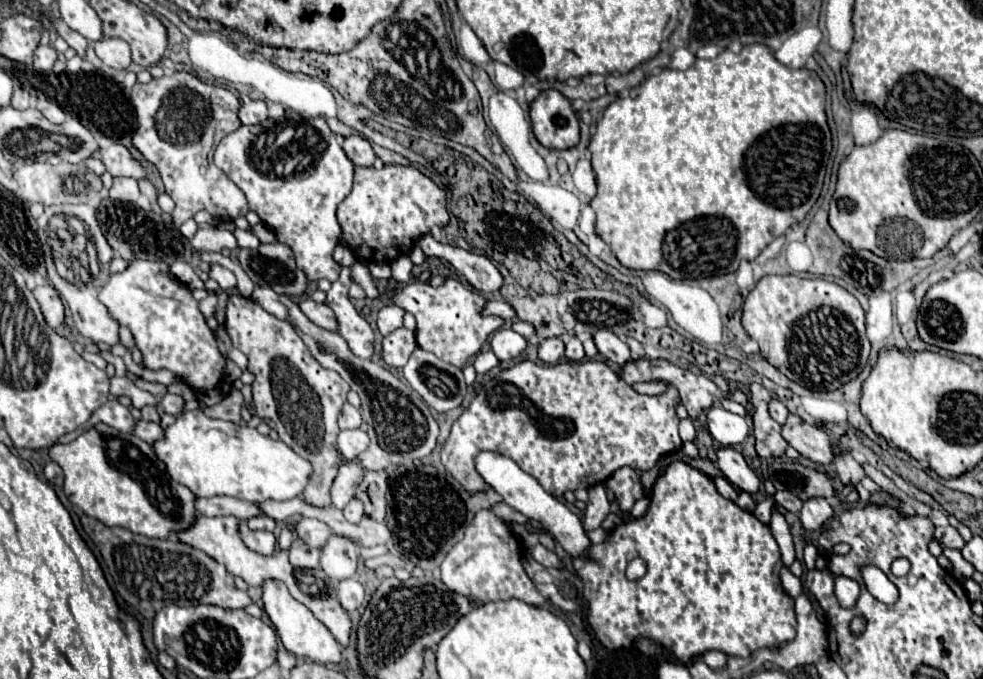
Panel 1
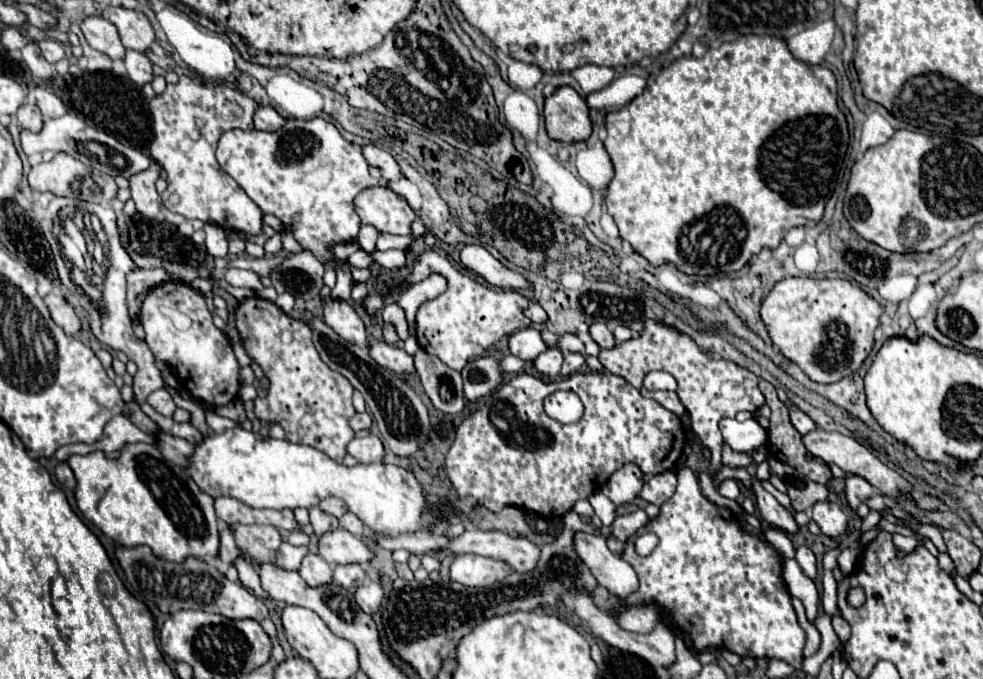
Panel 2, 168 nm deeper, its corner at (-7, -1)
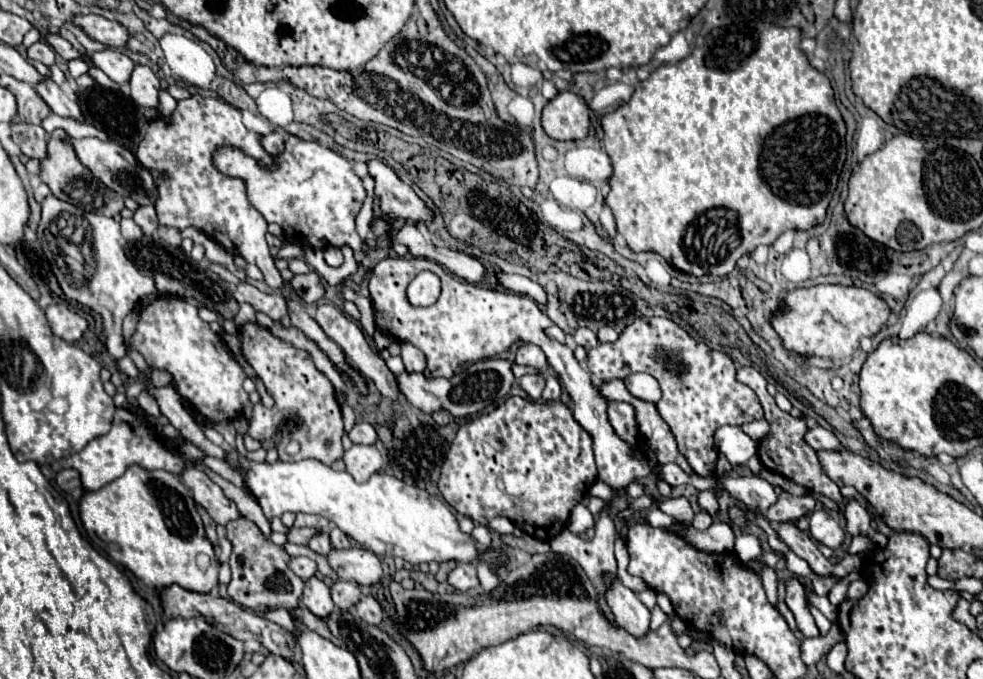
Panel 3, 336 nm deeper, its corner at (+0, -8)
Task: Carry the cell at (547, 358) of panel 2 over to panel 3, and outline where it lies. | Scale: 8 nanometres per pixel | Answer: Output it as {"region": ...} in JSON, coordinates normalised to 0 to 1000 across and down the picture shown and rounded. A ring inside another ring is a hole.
{"region":[[[530,554],[528,557],[528,568],[542,586],[542,589],[550,589],[550,577],[554,568],[554,554]]]}

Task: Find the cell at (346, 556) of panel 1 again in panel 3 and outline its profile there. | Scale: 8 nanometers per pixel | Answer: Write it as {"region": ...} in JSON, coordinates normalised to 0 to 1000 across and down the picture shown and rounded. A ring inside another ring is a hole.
{"region":[[[343,854],[337,863],[337,881],[345,898],[357,898],[367,884],[367,866],[359,857]]]}

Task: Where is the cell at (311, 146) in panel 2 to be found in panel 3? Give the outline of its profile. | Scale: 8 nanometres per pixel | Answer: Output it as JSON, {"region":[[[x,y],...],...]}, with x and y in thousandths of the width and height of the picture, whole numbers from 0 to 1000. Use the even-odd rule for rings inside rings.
{"region":[[[304,206],[300,212],[292,212],[290,224],[280,233],[282,250],[278,253],[266,247],[261,236],[249,230],[241,218],[223,218],[217,239],[227,256],[243,259],[251,268],[255,300],[272,327],[284,330],[290,351],[322,368],[335,362],[345,365],[349,359],[355,359],[359,368],[369,368],[369,353],[361,339],[361,321],[373,286],[367,262],[359,256],[359,242],[347,227],[318,206]]]}

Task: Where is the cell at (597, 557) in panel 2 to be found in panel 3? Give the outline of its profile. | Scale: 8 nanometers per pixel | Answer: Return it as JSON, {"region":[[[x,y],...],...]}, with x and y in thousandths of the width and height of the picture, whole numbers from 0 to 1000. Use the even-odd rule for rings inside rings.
{"region":[[[624,854],[624,860],[620,863],[617,887],[622,892],[622,901],[626,904],[628,919],[636,931],[646,940],[656,940],[656,934],[660,934],[660,895],[646,878],[646,872],[636,866],[630,854]]]}

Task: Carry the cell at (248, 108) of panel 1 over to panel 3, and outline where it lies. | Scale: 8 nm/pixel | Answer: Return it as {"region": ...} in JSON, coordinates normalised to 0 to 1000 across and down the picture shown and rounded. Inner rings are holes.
{"region":[[[276,194],[276,197],[268,200],[266,212],[268,212],[268,218],[270,218],[276,230],[282,230],[282,227],[286,227],[286,221],[290,221],[290,206],[288,206],[288,200],[286,200],[284,194]]]}

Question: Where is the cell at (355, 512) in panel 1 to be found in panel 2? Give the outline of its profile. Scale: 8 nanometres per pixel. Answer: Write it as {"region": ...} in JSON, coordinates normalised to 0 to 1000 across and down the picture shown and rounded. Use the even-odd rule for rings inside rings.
{"region":[[[352,756],[350,761],[346,761],[346,773],[352,782],[356,782],[358,788],[362,788],[362,791],[368,791],[368,785],[370,785],[370,770],[366,770],[366,761],[364,758]]]}

